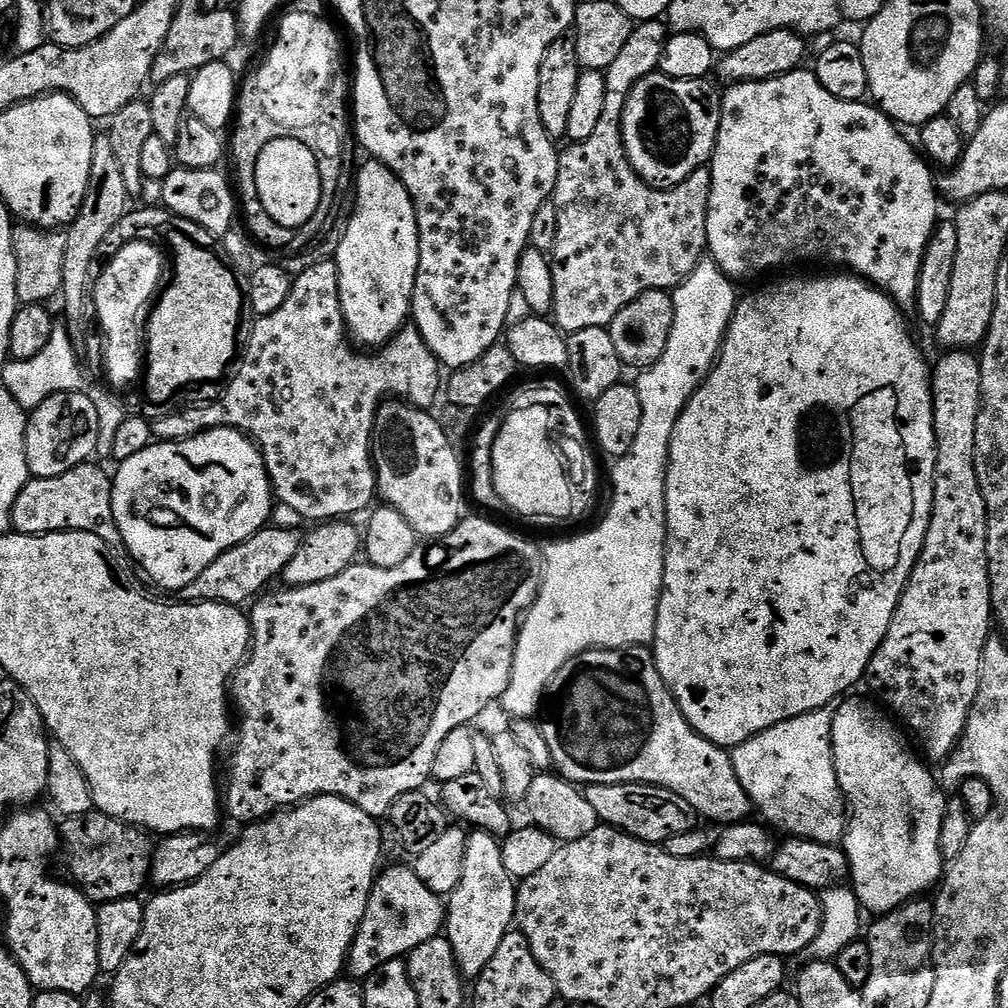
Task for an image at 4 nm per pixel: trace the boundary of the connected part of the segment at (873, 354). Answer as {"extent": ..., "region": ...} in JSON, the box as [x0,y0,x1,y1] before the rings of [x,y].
{"extent":[650,274,936,750],"region":[[[836,274],[840,276],[808,276],[805,280],[784,280],[777,288],[764,288],[753,296],[739,301],[736,313],[728,332],[724,336],[724,344],[712,371],[704,379],[704,384],[690,398],[688,405],[678,418],[678,426],[674,426],[674,434],[670,442],[668,455],[668,473],[666,474],[666,522],[668,523],[668,542],[664,546],[664,589],[660,592],[660,601],[656,611],[656,636],[650,645],[656,657],[658,674],[662,674],[662,682],[672,692],[676,704],[682,714],[688,719],[688,725],[700,736],[705,736],[711,744],[719,748],[731,750],[770,730],[770,726],[778,726],[778,722],[786,722],[790,718],[798,718],[802,714],[810,714],[819,708],[835,705],[856,683],[865,679],[874,654],[880,649],[880,643],[886,638],[886,630],[890,630],[890,622],[894,618],[894,610],[900,604],[904,587],[908,584],[910,574],[916,565],[916,559],[924,548],[924,539],[929,522],[932,521],[932,503],[934,502],[934,478],[936,477],[936,431],[934,430],[934,410],[932,409],[932,368],[924,361],[908,324],[904,321],[905,313],[885,293],[861,280],[855,274]]]}

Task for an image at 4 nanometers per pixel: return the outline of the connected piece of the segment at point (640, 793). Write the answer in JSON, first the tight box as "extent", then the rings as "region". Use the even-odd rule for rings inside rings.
{"extent":[583,784,698,845],"region":[[[590,784],[583,794],[594,808],[594,814],[598,814],[601,825],[621,828],[648,844],[663,845],[674,834],[686,834],[698,824],[696,811],[686,798],[678,798],[678,794],[653,784]]]}

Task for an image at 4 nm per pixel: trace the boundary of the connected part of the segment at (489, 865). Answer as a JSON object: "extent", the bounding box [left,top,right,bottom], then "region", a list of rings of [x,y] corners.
{"extent":[446,830,518,982],"region":[[[479,830],[471,834],[464,845],[462,878],[446,900],[446,935],[468,982],[475,981],[490,966],[490,958],[494,958],[502,938],[513,927],[518,887],[502,862],[501,841]]]}

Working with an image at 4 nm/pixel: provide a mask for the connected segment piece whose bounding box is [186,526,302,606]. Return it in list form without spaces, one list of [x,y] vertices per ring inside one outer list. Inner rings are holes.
[[[265,526],[261,532],[255,532],[253,536],[246,538],[246,542],[214,558],[214,562],[210,562],[210,566],[206,566],[206,570],[202,570],[202,574],[198,574],[194,582],[190,582],[186,589],[187,599],[192,602],[209,600],[215,604],[233,606],[244,606],[244,603],[247,605],[255,601],[275,576],[276,579],[283,577],[285,566],[290,558],[294,558],[294,554],[298,554],[302,543],[301,533],[296,533],[294,529],[272,527]]]

